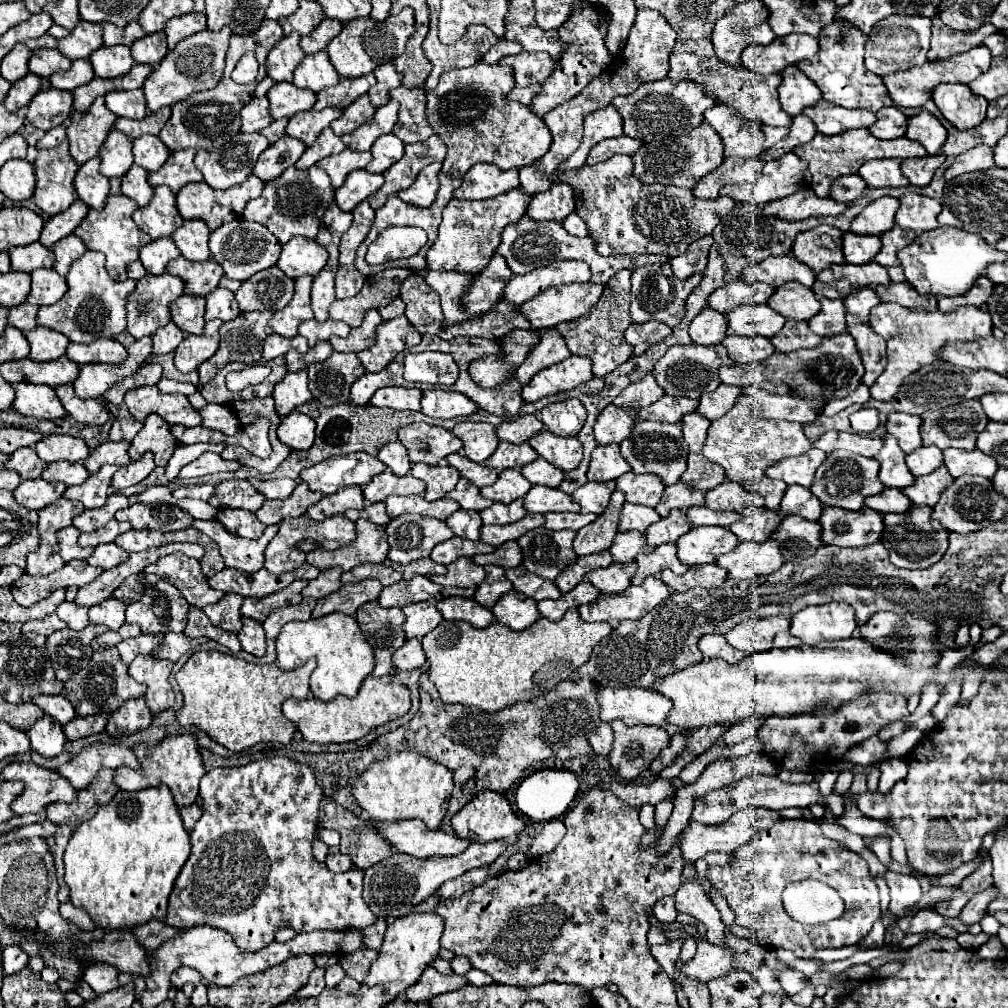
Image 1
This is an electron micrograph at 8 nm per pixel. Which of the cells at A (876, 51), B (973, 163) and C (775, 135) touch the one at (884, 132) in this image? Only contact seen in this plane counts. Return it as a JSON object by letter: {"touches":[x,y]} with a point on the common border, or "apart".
{"A":"apart","B":"apart","C":"apart"}

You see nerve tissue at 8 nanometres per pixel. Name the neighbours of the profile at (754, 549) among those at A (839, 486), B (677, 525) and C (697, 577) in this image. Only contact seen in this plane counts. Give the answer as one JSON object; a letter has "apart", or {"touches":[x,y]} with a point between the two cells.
{"A":"apart","B":"apart","C":{"touches":[723,568]}}

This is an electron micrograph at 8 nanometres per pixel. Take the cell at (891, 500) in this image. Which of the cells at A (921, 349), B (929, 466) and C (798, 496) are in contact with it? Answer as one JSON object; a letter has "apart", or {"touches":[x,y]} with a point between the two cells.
{"A":"apart","B":"apart","C":"apart"}

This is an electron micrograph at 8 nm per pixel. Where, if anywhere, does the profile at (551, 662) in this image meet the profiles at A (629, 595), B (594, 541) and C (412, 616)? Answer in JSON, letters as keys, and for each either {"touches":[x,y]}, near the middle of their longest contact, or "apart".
{"A":{"touches":[594,621]},"B":"apart","C":{"touches":[432,629]}}

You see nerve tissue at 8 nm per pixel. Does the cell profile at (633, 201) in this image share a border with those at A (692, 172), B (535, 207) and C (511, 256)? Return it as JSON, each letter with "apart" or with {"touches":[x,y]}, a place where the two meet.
{"A":{"touches":[655,183]},"B":{"touches":[573,195]},"C":{"touches":[625,253]}}

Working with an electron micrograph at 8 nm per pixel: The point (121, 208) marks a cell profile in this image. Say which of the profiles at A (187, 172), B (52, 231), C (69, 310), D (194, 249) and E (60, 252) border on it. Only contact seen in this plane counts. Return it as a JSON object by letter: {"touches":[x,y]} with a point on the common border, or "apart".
{"A":"apart","B":{"touches":[81,220]},"C":{"touches":[105,266]},"D":"apart","E":{"touches":[81,239]}}

